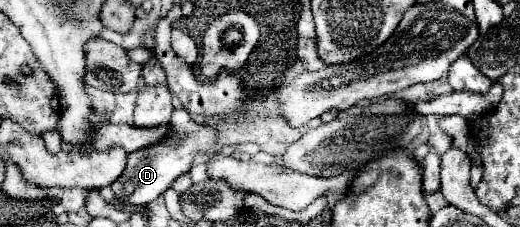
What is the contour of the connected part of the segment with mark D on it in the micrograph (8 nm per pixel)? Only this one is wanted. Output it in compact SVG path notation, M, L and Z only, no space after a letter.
M174 109L170 123L172 123L174 133L170 133L170 137L166 141L162 141L162 143L158 143L154 147L130 153L124 173L118 177L118 181L114 181L110 185L118 203L124 203L124 205L148 205L158 195L162 195L172 185L172 181L176 177L190 171L192 163L196 161L196 155L204 153L210 147L210 141L216 139L214 131L196 127L192 117L184 109Z

